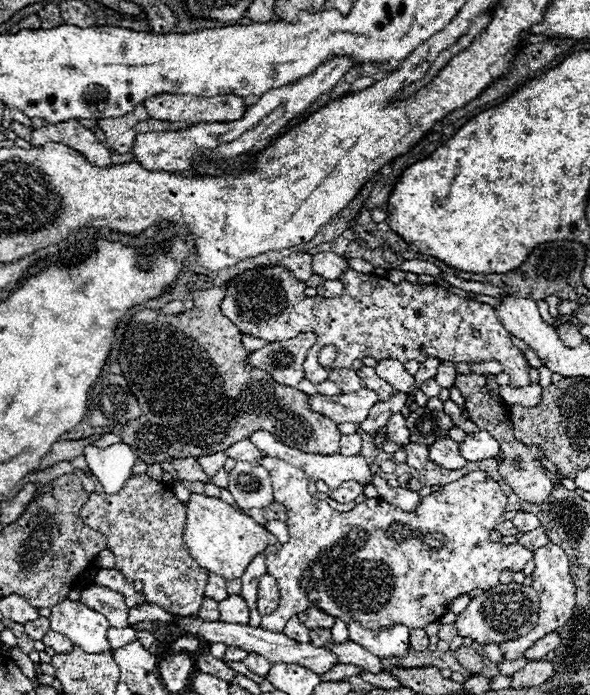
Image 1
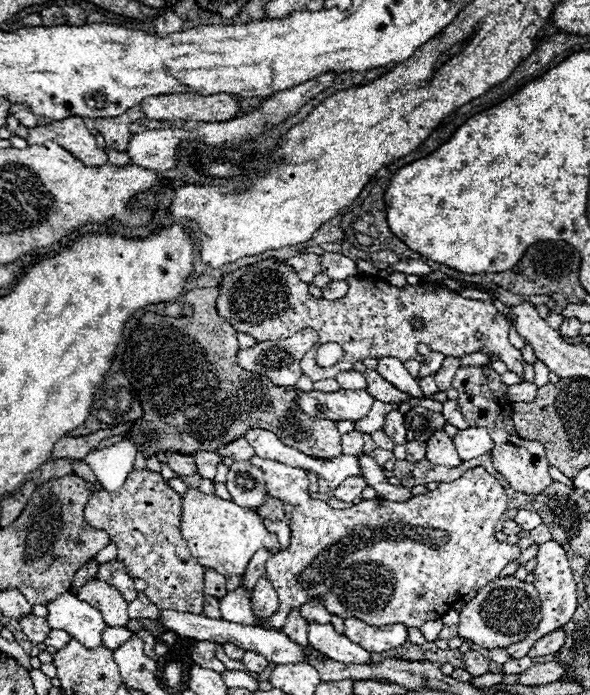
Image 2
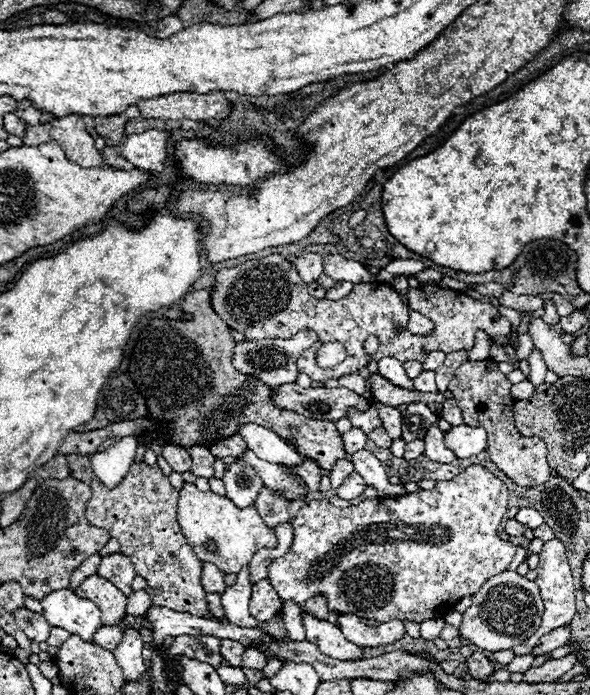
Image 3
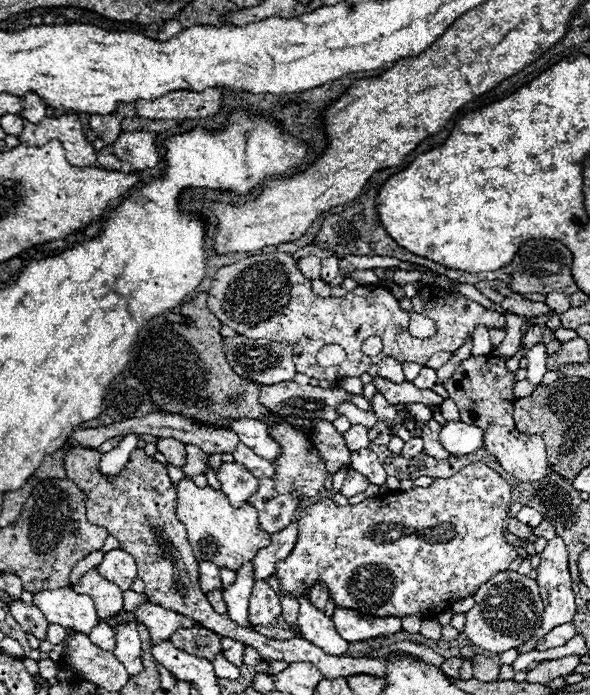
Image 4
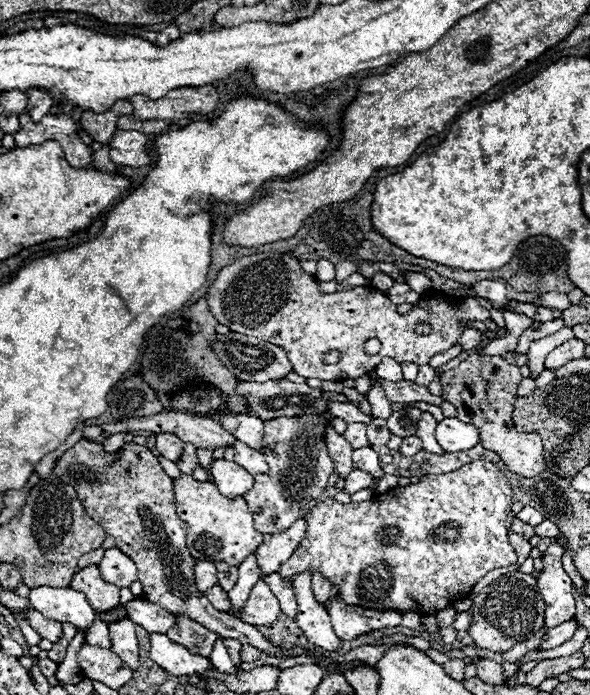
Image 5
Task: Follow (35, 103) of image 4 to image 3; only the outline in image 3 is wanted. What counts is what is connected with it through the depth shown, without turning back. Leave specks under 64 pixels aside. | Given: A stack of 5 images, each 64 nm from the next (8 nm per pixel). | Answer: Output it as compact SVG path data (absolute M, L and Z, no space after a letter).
M30 100L18 102L18 108L14 110L14 114L20 116L20 120L24 120L28 126L36 126L40 122L40 112L32 106Z

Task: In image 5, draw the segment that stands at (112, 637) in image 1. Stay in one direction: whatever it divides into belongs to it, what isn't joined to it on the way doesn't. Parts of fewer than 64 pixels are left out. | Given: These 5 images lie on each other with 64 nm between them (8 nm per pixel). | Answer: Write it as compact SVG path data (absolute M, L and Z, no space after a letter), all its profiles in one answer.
M98 620L98 622L92 626L92 630L86 632L86 642L92 644L92 646L100 646L100 648L112 648L108 624L104 624L104 622Z

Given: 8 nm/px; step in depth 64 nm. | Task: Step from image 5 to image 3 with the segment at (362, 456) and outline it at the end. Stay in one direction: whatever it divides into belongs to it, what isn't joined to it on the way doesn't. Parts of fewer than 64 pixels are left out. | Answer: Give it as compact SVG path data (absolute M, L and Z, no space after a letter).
M360 450L356 454L350 456L350 460L354 462L354 468L360 476L364 476L366 484L372 486L374 490L378 490L380 498L396 498L396 496L404 496L406 490L400 484L390 484L386 470L382 466L382 462L368 450Z

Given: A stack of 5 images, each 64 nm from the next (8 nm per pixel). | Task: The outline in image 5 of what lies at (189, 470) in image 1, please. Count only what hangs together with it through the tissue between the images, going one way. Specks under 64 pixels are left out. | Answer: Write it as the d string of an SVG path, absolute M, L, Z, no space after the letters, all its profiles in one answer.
M158 434L156 436L156 450L172 462L180 460L182 448L184 448L184 442L180 438L176 438L174 434Z

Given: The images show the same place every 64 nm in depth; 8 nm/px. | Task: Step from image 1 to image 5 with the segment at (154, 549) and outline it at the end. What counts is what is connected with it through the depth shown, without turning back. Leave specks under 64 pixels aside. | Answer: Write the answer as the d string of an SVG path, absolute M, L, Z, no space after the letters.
M80 440L60 456L54 474L66 484L72 484L76 488L86 508L86 514L94 522L98 522L104 528L104 532L108 532L114 538L116 548L120 548L126 556L132 556L132 560L136 560L138 580L144 586L146 600L160 604L168 612L188 614L192 620L204 624L218 636L234 638L240 640L242 644L252 644L266 656L276 656L278 652L288 654L292 658L314 656L320 660L320 668L324 668L326 674L332 672L344 674L346 670L350 670L350 662L332 664L334 658L324 654L308 654L304 646L292 646L284 650L272 644L270 640L266 640L252 624L236 620L228 612L218 612L206 600L206 596L198 592L194 584L196 560L190 556L190 550L186 546L186 524L178 518L174 508L172 478L162 470L158 458L152 456L152 452L146 446L124 444L120 460L118 462L112 460L114 454L104 452L102 444Z

